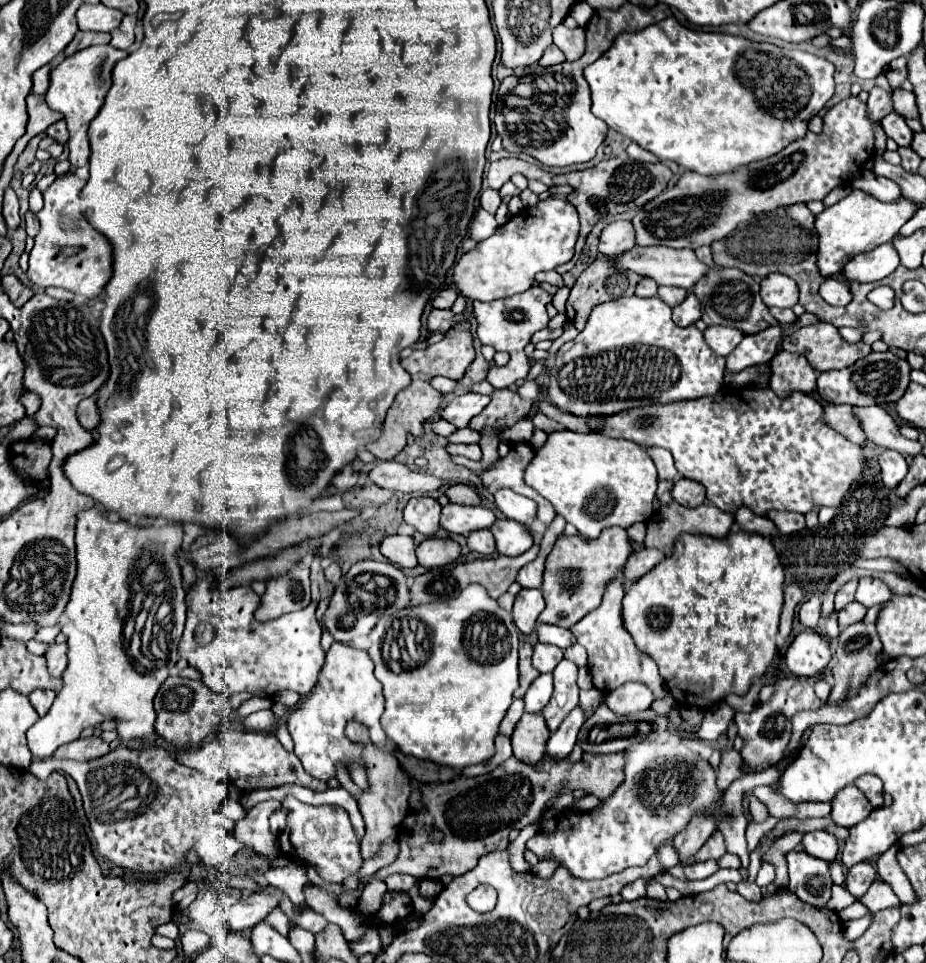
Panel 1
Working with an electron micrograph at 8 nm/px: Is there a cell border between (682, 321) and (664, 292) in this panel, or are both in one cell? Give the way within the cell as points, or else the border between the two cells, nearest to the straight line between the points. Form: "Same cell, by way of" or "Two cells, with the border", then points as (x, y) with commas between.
Two cells, with the border (672, 308), (675, 308), (677, 307), (677, 305), (680, 305), (687, 298), (687, 295), (689, 295), (691, 291)

